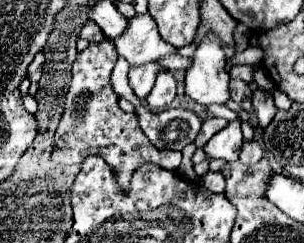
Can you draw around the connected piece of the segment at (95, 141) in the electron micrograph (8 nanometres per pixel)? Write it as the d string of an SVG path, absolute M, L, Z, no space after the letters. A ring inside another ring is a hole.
M109 39L91 43L87 49L78 53L71 67L71 83L65 95L65 109L55 131L51 159L61 165L75 165L83 163L83 159L89 155L101 155L115 171L121 193L129 193L129 181L135 169L145 163L155 163L167 171L175 171L181 163L181 153L155 149L139 129L137 115L121 111L119 95L111 85L111 73L117 59L117 49Z

